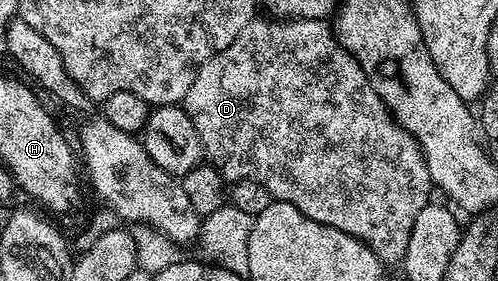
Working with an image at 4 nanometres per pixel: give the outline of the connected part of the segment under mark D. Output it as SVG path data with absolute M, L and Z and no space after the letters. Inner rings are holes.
M302 17L261 20L250 21L247 28L222 53L216 53L210 61L203 63L195 75L195 83L191 83L185 96L183 108L191 123L195 123L195 131L201 137L208 164L215 166L226 182L251 179L255 183L263 183L263 187L267 187L274 199L294 204L299 211L303 211L303 215L335 227L346 238L364 246L368 252L370 249L379 260L404 262L407 242L411 240L411 227L415 227L415 218L419 216L419 211L423 211L423 207L431 203L429 192L434 192L435 189L419 143L403 126L397 124L385 102L379 99L375 87L371 87L357 60L337 42L336 32L330 26L328 29L325 21L312 21Z

